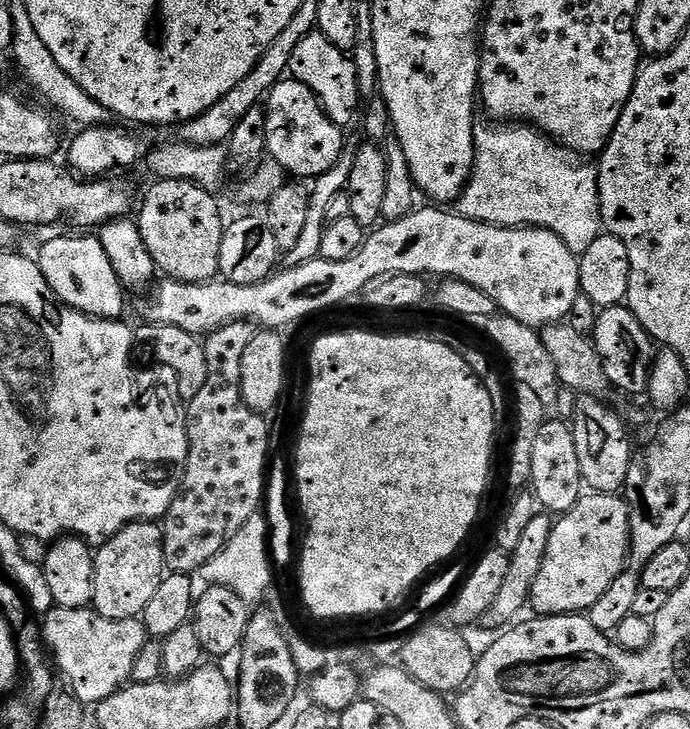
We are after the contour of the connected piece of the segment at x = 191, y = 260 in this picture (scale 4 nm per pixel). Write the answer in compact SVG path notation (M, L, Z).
M156 180L149 186L140 204L138 223L142 242L146 242L150 258L154 258L157 273L169 280L187 284L206 284L217 279L226 220L220 217L220 204L212 196L215 195L209 189L200 187L192 180Z

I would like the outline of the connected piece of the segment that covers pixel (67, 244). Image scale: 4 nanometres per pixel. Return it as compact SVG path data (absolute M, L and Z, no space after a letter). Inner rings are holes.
M76 234L80 236L56 236L40 248L38 263L50 290L54 290L60 303L70 306L87 316L97 316L99 320L119 320L125 314L124 295L126 289L121 284L99 235Z

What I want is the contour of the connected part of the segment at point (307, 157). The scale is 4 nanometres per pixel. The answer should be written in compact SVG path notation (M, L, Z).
M291 78L280 79L266 97L263 105L266 118L267 155L292 178L315 178L326 174L338 162L346 143L345 129L340 128L326 114L318 98L302 82Z

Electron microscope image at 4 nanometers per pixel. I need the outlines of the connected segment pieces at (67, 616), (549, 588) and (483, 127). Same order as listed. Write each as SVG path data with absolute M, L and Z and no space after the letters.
M91 607L57 608L43 613L44 643L54 657L59 675L68 679L67 687L85 706L101 704L110 694L129 683L134 658L146 639L143 623L135 620L102 618Z
M592 492L581 495L569 512L563 513L553 523L550 542L546 546L546 556L542 558L541 569L534 578L530 608L542 616L570 616L587 613L589 608L606 594L614 578L622 574L630 559L630 522L628 521L628 501L623 495L611 492Z
M520 122L488 123L492 124L477 123L474 129L476 156L468 184L458 201L459 215L503 228L549 228L566 242L571 252L590 250L590 242L602 234L597 169L531 126Z

